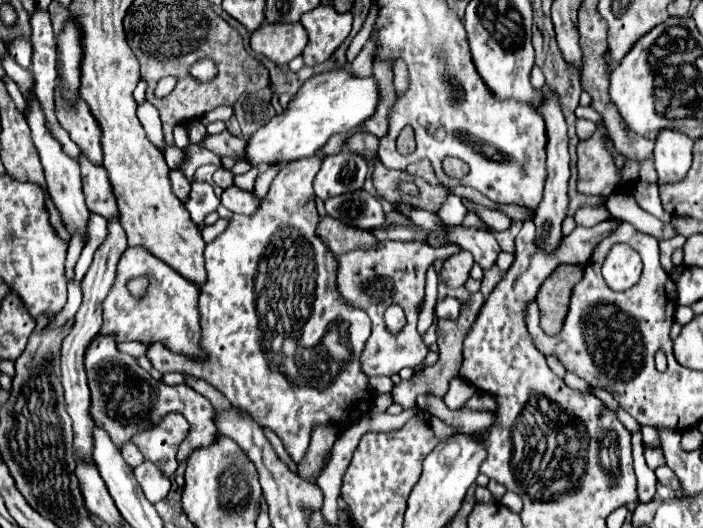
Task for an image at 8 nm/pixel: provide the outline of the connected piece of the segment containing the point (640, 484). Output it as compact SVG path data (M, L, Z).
M632 434L632 444L634 444L634 472L636 472L636 490L638 490L638 500L640 502L650 502L656 492L656 474L654 470L648 468L644 460L644 444L642 444L642 434Z

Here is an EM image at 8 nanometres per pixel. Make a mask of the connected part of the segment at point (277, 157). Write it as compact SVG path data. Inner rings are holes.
M348 68L314 74L302 84L282 114L276 114L250 136L244 160L252 168L258 168L262 164L282 164L314 156L330 136L346 134L348 130L364 124L374 114L378 100L380 92L374 78L354 78Z

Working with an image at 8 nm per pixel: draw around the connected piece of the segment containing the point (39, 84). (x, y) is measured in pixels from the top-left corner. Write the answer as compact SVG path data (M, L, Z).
M34 10L34 14L30 16L30 26L32 26L32 74L34 74L34 80L36 80L36 96L42 106L48 128L52 135L62 144L62 148L68 156L78 161L78 155L80 149L78 146L70 140L68 132L58 124L58 120L55 115L55 98L54 88L56 88L56 58L58 58L58 46L56 46L56 36L52 32L52 24L50 24L50 16L46 10Z

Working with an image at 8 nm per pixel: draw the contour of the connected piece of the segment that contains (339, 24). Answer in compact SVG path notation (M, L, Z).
M320 4L314 12L306 12L300 22L308 32L308 46L302 52L306 66L328 60L352 30L352 14L334 12L330 4Z

